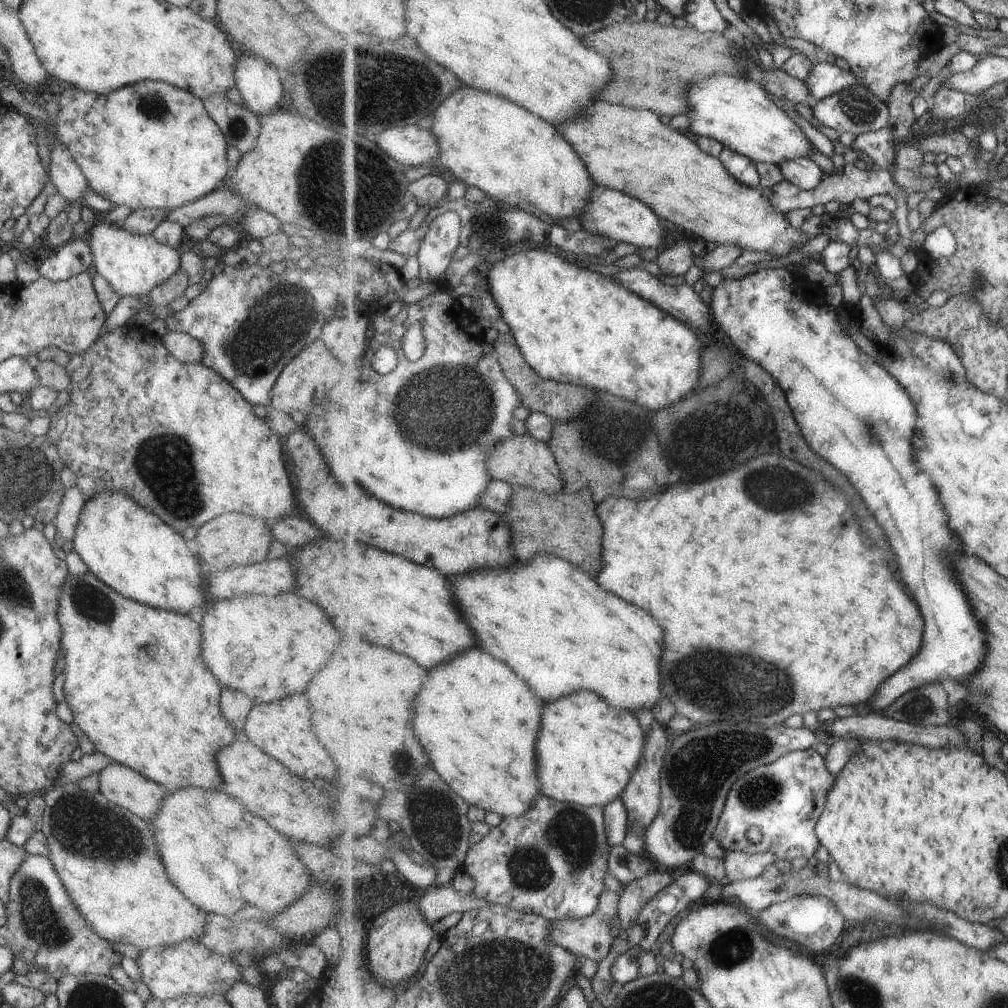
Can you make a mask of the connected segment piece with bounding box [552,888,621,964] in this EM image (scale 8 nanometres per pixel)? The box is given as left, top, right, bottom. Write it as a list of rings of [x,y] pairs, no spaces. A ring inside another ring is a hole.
[[[606,888],[601,894],[601,904],[598,910],[589,917],[581,919],[558,919],[553,928],[553,939],[556,944],[562,945],[566,950],[576,953],[578,958],[590,958],[599,964],[610,956],[616,937],[612,934],[615,927],[615,918],[619,916],[621,894]]]

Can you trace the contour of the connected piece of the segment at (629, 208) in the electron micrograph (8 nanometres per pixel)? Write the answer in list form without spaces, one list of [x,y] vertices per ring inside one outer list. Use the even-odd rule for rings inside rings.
[[[598,186],[594,190],[594,200],[590,202],[590,208],[586,208],[586,216],[584,216],[586,226],[583,226],[583,228],[588,228],[593,233],[598,232],[598,235],[612,237],[626,249],[637,250],[644,247],[656,250],[666,240],[666,228],[662,224],[663,221],[664,218],[660,218],[642,200],[638,200],[634,196],[628,196],[624,192],[618,192],[618,190]]]

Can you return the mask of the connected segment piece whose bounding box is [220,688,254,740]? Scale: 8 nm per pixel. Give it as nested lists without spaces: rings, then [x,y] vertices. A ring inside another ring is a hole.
[[[222,688],[220,710],[222,710],[222,716],[226,718],[227,724],[233,728],[236,740],[246,738],[244,722],[246,722],[246,716],[248,716],[252,704],[254,702],[246,694],[230,690],[230,688]]]

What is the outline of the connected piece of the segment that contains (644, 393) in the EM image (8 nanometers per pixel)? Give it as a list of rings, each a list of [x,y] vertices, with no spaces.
[[[540,246],[508,255],[492,265],[487,279],[503,318],[510,323],[528,362],[544,378],[606,390],[654,410],[680,402],[698,386],[702,351],[706,348],[698,338],[698,331],[656,304],[650,304],[650,300],[632,292],[613,276],[582,268]]]

